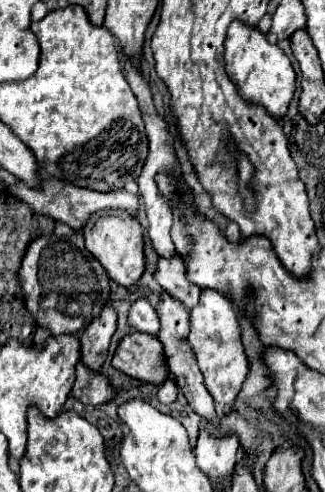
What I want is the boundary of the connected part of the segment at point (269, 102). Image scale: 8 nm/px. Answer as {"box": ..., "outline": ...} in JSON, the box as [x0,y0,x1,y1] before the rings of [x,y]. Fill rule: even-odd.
{"box":[224,21,296,119],"outline":[[[234,21],[224,41],[224,61],[226,61],[226,75],[234,81],[238,95],[242,95],[244,101],[264,107],[276,119],[282,119],[288,113],[288,105],[296,89],[294,87],[296,75],[292,63],[284,55],[284,51],[280,47],[270,45],[258,29]]]}

